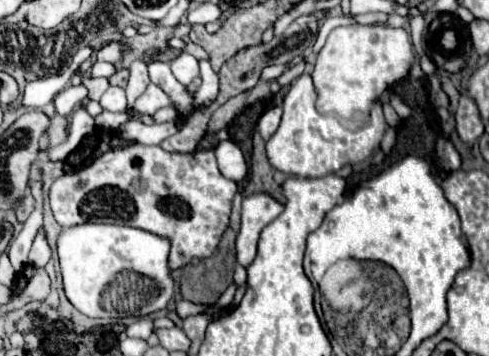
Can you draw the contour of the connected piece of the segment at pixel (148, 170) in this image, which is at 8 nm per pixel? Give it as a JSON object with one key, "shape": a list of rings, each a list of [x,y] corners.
{"shape":[[[133,143],[133,145],[127,145],[123,149],[111,149],[107,153],[103,153],[101,157],[97,157],[89,167],[77,171],[77,173],[65,173],[63,177],[59,177],[53,185],[51,185],[51,191],[49,191],[49,201],[51,201],[51,209],[53,209],[53,215],[57,219],[57,223],[61,227],[73,227],[73,225],[81,225],[81,223],[117,223],[117,225],[131,225],[131,227],[139,227],[139,229],[145,229],[145,231],[153,231],[155,235],[165,235],[169,241],[171,241],[171,255],[169,255],[169,267],[171,269],[177,269],[177,267],[183,267],[187,263],[191,263],[193,259],[205,259],[209,257],[219,241],[221,241],[221,235],[223,231],[227,229],[229,225],[229,215],[231,215],[231,201],[237,193],[237,183],[231,181],[231,179],[225,179],[219,169],[217,169],[217,159],[213,155],[213,151],[195,151],[195,153],[171,153],[171,151],[163,151],[159,145],[141,145],[141,143]]]}

